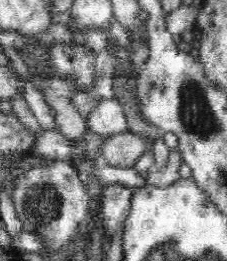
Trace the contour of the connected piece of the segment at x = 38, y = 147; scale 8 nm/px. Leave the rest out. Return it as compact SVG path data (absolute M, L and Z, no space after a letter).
M43 130L43 133L35 138L30 154L36 157L71 161L77 151L72 147L71 141L57 130Z

